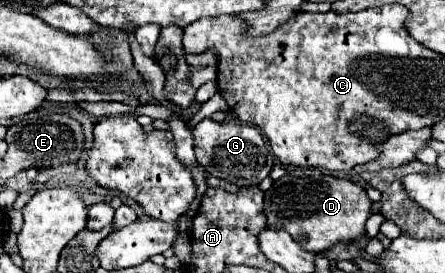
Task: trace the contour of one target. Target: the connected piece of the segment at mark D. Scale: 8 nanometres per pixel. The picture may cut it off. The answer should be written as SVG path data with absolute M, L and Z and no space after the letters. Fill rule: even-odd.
M290 169L284 177L274 181L272 189L264 193L264 211L268 217L270 229L286 229L300 247L312 253L320 253L324 249L330 249L332 245L340 241L354 241L364 235L364 223L370 217L370 199L366 197L366 191L346 179L338 179L332 175L324 175L322 169Z

